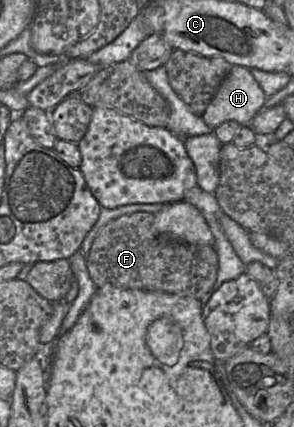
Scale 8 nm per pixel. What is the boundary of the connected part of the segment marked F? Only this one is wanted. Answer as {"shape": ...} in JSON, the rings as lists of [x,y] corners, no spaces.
{"shape":[[[136,212],[112,220],[98,232],[86,257],[87,269],[97,288],[111,285],[122,289],[165,292],[200,300],[217,281],[219,262],[212,246],[191,244],[162,236],[154,228],[154,215]]]}

